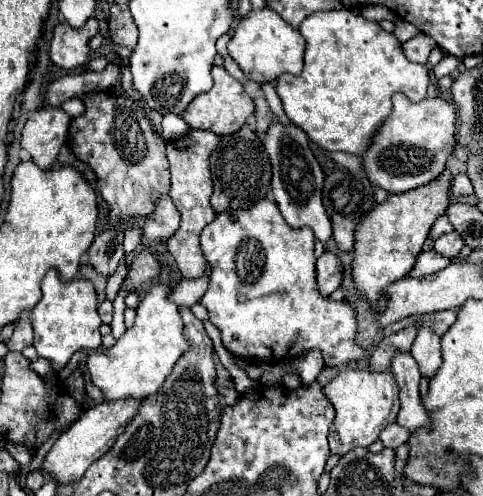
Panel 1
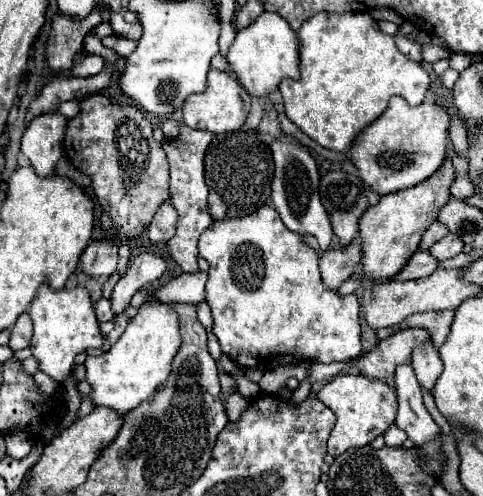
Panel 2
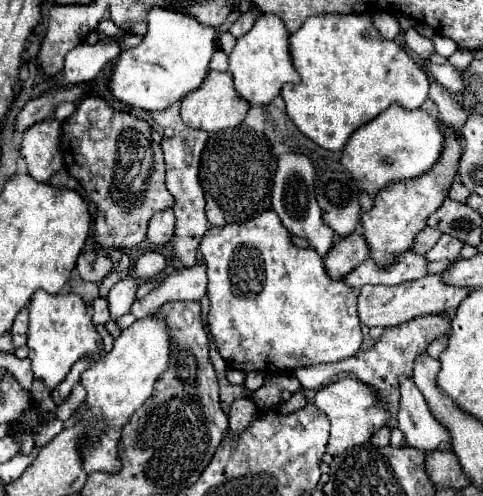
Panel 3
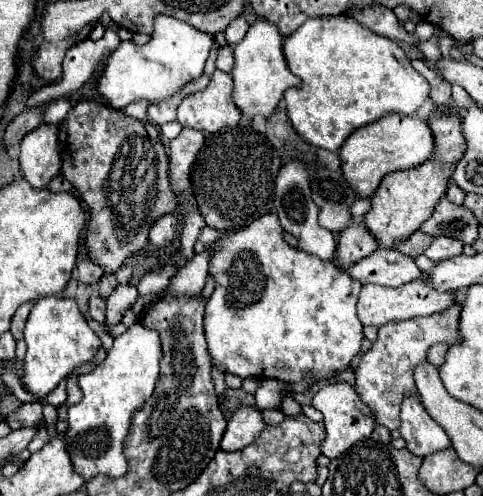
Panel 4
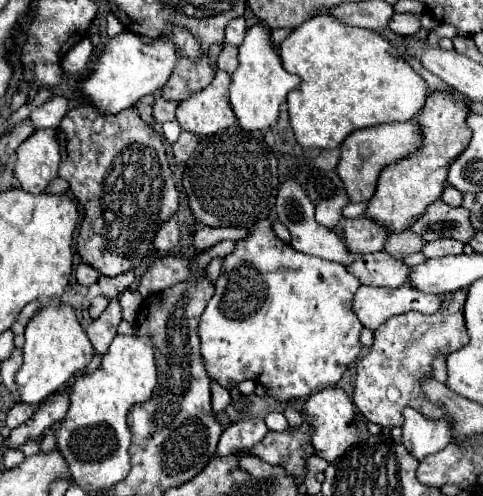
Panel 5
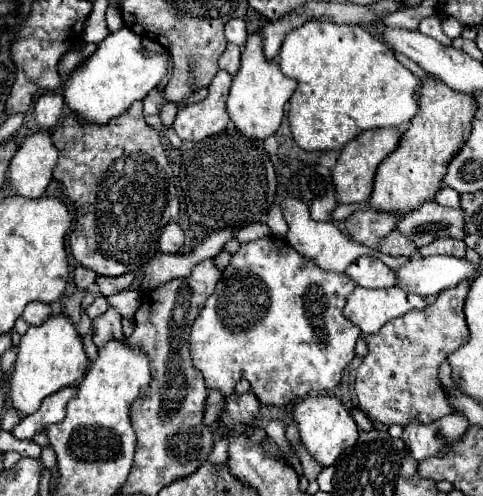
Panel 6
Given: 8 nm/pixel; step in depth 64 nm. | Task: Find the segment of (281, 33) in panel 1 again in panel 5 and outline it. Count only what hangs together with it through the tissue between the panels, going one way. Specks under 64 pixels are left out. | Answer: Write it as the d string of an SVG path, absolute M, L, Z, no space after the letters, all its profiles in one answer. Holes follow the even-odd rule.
M256 24L246 32L244 42L238 46L240 66L232 74L230 84L230 106L238 118L238 124L246 130L266 130L278 120L280 104L286 94L300 84L298 76L284 70L278 48L272 46L272 30L264 24Z

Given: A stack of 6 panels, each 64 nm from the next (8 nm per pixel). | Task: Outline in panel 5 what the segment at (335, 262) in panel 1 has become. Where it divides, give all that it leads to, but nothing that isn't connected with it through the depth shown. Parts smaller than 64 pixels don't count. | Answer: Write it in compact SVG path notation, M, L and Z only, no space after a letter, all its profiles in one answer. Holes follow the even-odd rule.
M360 216L360 218L344 220L342 238L346 242L346 248L352 254L364 256L364 254L382 250L388 238L388 232L384 232L384 228L380 228L378 224L372 224L366 216Z

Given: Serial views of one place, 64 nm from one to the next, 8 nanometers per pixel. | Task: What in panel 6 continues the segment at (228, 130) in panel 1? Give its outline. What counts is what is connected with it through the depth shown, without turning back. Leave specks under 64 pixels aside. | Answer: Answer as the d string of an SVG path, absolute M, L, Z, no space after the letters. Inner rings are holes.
M218 70L216 78L208 86L208 96L204 100L194 104L184 104L178 108L172 126L184 142L202 140L206 136L222 132L228 126L230 116L226 108L226 98L230 80L232 76L226 70Z

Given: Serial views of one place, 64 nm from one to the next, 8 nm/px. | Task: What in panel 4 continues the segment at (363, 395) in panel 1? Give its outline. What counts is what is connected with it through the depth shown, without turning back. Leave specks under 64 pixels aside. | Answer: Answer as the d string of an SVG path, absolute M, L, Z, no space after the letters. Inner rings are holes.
M334 382L328 386L322 386L314 398L312 406L324 414L324 424L326 424L326 442L322 444L322 454L328 458L336 458L338 454L346 452L350 446L354 446L360 440L368 440L372 430L376 428L376 416L368 408L368 404L362 402L360 394L356 388L348 382Z

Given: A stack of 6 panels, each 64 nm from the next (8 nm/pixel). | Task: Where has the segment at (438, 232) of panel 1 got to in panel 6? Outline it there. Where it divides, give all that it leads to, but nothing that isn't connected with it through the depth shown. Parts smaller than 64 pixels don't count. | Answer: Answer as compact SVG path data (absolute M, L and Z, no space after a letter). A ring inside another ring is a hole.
M392 230L390 236L380 240L380 252L390 256L412 256L418 252L418 248L408 236L404 236L398 230Z

